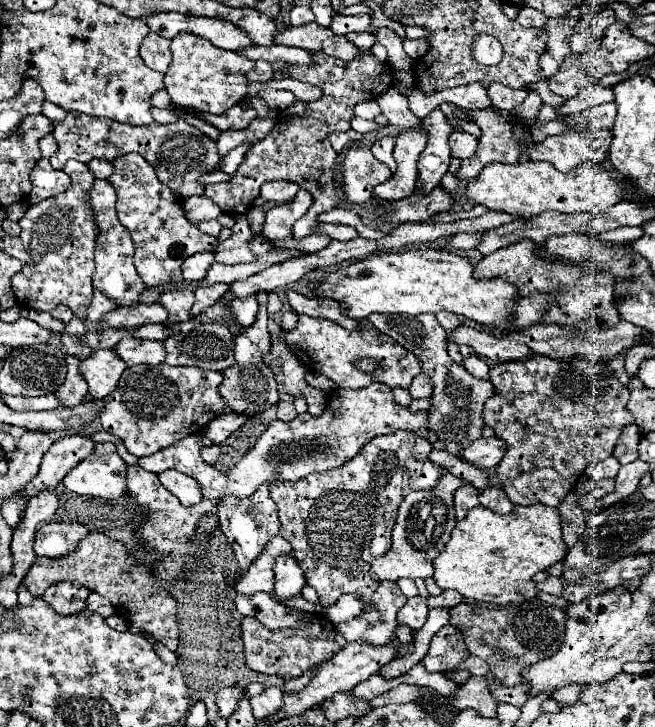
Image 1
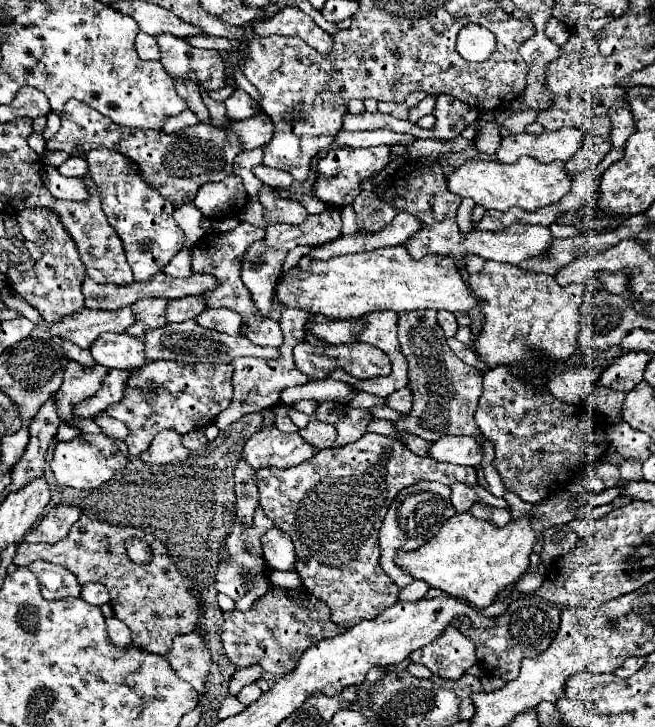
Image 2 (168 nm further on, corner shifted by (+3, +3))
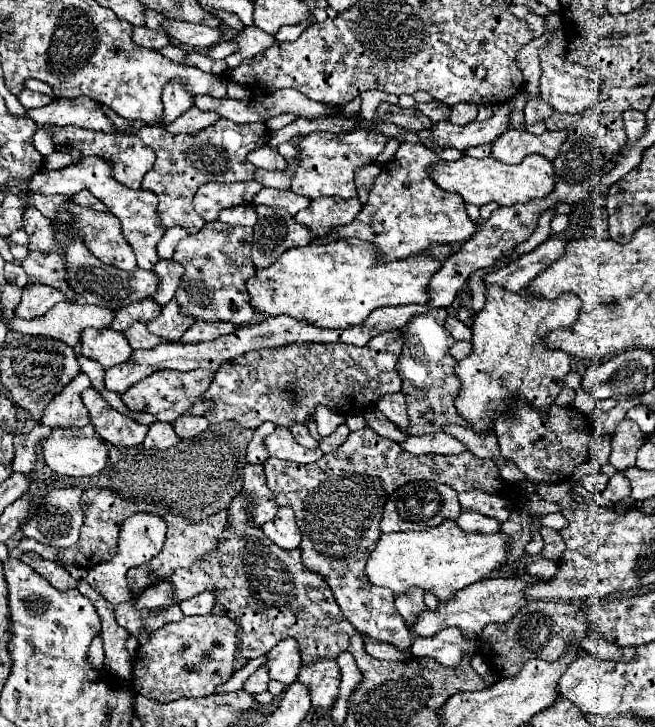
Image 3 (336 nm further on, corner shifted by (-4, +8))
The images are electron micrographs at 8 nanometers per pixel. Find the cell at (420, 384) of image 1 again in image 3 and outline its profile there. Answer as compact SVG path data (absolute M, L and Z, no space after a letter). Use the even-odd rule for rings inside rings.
M402 391L398 393L386 393L380 397L376 407L398 427L406 429L408 425L408 405L406 405L406 395Z

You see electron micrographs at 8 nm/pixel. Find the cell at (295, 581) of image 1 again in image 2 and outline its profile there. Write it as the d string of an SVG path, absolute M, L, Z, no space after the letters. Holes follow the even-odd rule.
M271 528L261 536L261 548L265 562L275 570L293 570L295 548L289 536L281 528Z

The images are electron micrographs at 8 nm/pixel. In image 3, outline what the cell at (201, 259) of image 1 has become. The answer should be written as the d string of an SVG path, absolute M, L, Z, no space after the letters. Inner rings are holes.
M160 259L154 269L160 275L160 291L156 291L154 299L160 299L160 303L166 305L180 287L180 279L186 273L186 269L174 259Z

